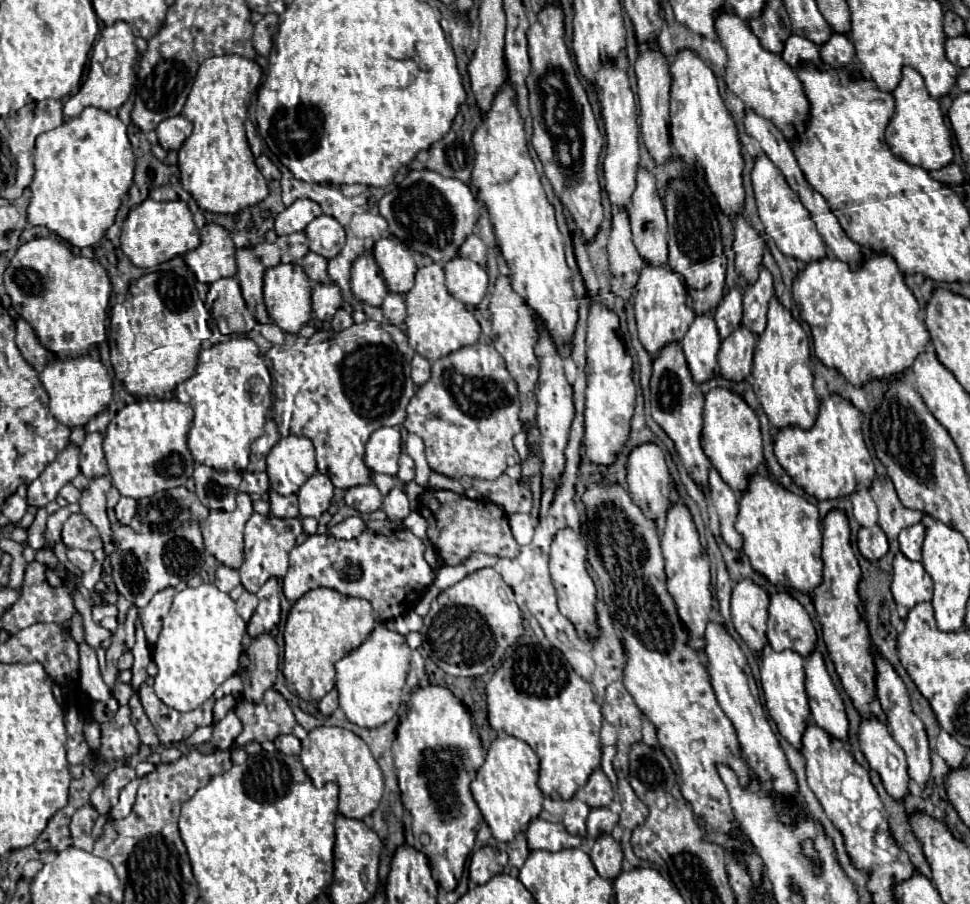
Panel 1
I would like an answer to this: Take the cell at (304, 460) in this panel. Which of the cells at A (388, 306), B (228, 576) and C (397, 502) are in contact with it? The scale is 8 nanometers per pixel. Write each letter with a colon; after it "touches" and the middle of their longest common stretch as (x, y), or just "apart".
A: apart
B: apart
C: apart

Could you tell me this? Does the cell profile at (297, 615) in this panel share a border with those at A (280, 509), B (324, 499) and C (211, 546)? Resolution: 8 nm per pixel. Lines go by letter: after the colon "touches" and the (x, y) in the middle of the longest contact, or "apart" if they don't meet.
A: apart
B: apart
C: apart

